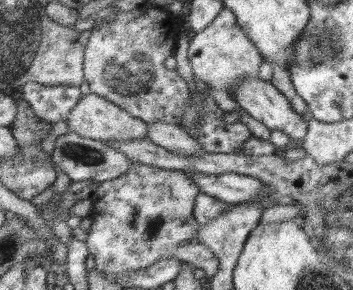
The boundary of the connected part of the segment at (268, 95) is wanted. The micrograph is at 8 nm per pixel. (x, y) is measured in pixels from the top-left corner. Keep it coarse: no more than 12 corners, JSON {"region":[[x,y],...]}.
{"region":[[243,80],[231,99],[269,130],[301,140],[306,123],[263,80]]}

